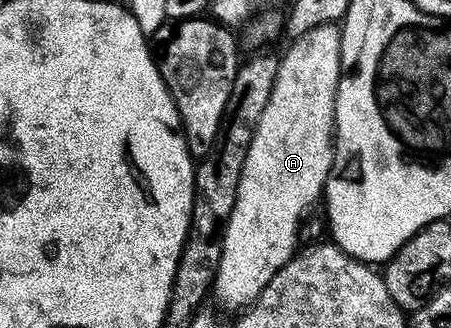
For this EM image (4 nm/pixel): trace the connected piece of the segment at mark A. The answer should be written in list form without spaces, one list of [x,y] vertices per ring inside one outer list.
[[[336,23],[315,25],[301,36],[293,38],[282,51],[278,77],[258,125],[252,128],[250,149],[242,165],[234,209],[224,227],[222,257],[219,259],[212,297],[226,311],[241,312],[255,301],[262,289],[277,275],[278,269],[289,262],[298,245],[299,226],[312,202],[321,198],[324,182],[332,168],[334,128],[336,125],[336,90],[340,80],[342,37]]]

